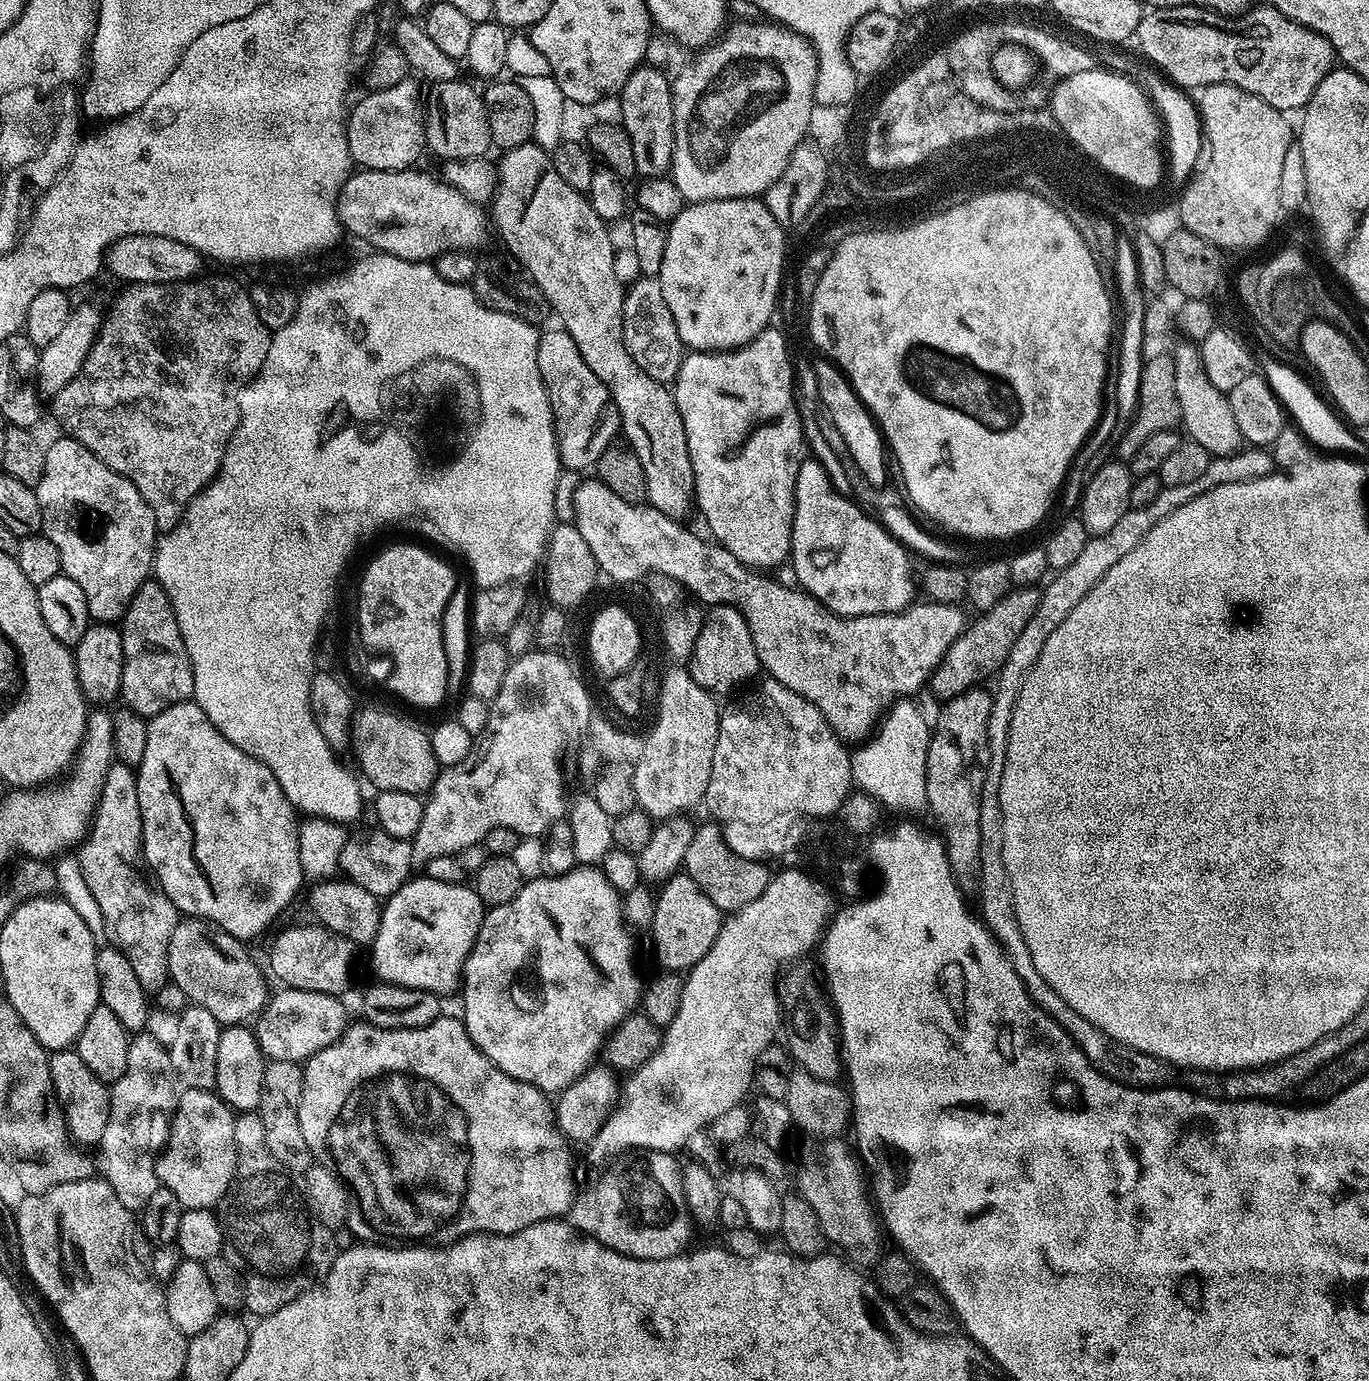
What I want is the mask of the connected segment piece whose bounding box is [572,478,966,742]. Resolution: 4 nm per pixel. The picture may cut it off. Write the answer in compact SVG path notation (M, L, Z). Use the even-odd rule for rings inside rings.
M599 478L591 479L577 486L572 504L576 507L576 529L590 545L597 569L603 575L605 572L610 579L621 580L624 584L631 580L643 581L652 574L664 575L667 581L678 583L689 597L697 596L701 605L732 605L737 608L744 615L750 634L753 635L761 669L765 673L768 671L767 675L771 679L809 700L824 715L836 735L845 742L867 737L882 714L897 700L916 694L912 692L918 691L923 684L925 687L944 660L944 655L954 646L956 639L964 634L966 619L963 607L954 604L916 602L902 612L841 618L807 592L795 587L787 588L771 580L768 577L771 575L749 568L721 544L695 536L690 529L683 528L685 525L681 521L671 520L657 508L626 502L618 498L618 494L614 494L614 490L610 490L610 486L603 484Z

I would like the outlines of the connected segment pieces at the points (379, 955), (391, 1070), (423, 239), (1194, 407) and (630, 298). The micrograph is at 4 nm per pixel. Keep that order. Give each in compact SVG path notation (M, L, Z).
M427 874L418 876L387 897L378 934L370 945L372 968L377 981L414 986L447 998L455 988L457 991L461 987L464 963L478 938L486 906L478 898L475 887L467 883L434 882Z
M441 1014L434 1022L430 1022L421 1028L403 1028L402 1030L390 1030L389 1028L379 1028L367 1022L360 1024L349 1023L345 1027L344 1033L330 1046L326 1046L318 1054L314 1054L303 1065L304 1085L300 1091L300 1109L298 1110L298 1122L302 1126L302 1138L306 1138L306 1146L311 1150L315 1163L331 1168L336 1173L336 1177L344 1183L348 1189L348 1223L347 1231L352 1231L356 1235L355 1239L360 1242L388 1241L388 1242L427 1242L432 1246L447 1246L454 1244L456 1241L463 1239L464 1236L475 1236L478 1232L490 1232L493 1236L512 1236L516 1232L526 1230L528 1226L534 1226L534 1222L543 1220L555 1220L557 1218L567 1217L568 1211L572 1208L572 1195L576 1192L576 1184L572 1181L572 1152L570 1142L561 1134L560 1129L556 1126L556 1114L554 1104L551 1099L540 1089L535 1088L533 1084L527 1084L521 1080L516 1080L512 1076L502 1071L497 1064L490 1062L486 1054L478 1050L478 1046L470 1038L470 1034L464 1029L463 1019L456 1020L448 1014Z
M356 170L348 177L347 182L342 186L340 193L336 198L336 217L340 219L340 227L345 233L348 232L352 236L357 236L360 240L365 240L369 244L369 249L376 252L385 252L388 256L394 258L402 258L403 260L422 260L425 262L435 261L436 257L444 252L454 252L459 250L475 249L475 244L484 236L484 220L486 224L486 212L479 204L473 203L472 200L467 200L460 192L455 192L453 188L448 187L441 179L434 180L430 176L426 176L417 170L405 170L395 172L394 170Z
M1192 342L1185 343L1180 345L1177 343L1170 352L1174 362L1174 387L1178 389L1180 424L1187 439L1198 442L1198 446L1203 446L1213 458L1233 456L1234 453L1241 451L1245 443L1238 430L1238 422L1234 419L1234 410L1230 410L1226 393L1218 390L1218 386L1214 386L1214 382L1206 378L1206 366L1202 366L1199 347Z
M640 276L636 280L632 286L629 285L623 304L623 336L626 348L630 351L630 356L634 358L634 362L637 362L638 366L641 366L650 378L668 384L676 379L677 372L681 368L681 362L684 361L686 355L686 345L681 342L673 315L670 314L669 307L666 306L665 299L662 298L659 279Z

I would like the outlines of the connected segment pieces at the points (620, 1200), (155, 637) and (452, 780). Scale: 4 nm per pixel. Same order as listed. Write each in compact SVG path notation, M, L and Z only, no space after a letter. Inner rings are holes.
M643 1150L637 1151L635 1154L629 1155L625 1164L613 1163L608 1173L600 1180L600 1185L596 1188L596 1229L594 1235L597 1240L600 1240L610 1250L614 1250L623 1256L632 1256L636 1260L661 1260L662 1258L670 1258L671 1256L679 1256L685 1251L684 1248L688 1244L688 1239L692 1236L692 1228L694 1229L694 1221L686 1206L686 1198L682 1190L682 1171L681 1161L676 1161L677 1157L671 1152L646 1152Z
M155 579L147 580L138 594L134 594L119 630L124 651L120 696L127 707L142 717L151 718L170 706L193 699L192 663L178 630L178 618L174 618L166 590L162 590Z
M531 650L509 663L502 690L490 702L486 730L475 737L470 754L462 762L437 775L432 791L427 793L422 826L418 826L418 834L411 841L413 865L427 866L430 858L455 856L464 848L483 842L486 834L498 826L506 826L522 838L543 837L552 825L565 819L566 793L561 789L558 754L584 728L588 702L559 656L556 650Z

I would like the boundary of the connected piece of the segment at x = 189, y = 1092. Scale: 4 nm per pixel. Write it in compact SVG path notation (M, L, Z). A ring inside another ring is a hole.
M185 1087L172 1115L168 1141L155 1157L156 1177L178 1198L181 1209L215 1209L236 1173L236 1116L215 1091Z

